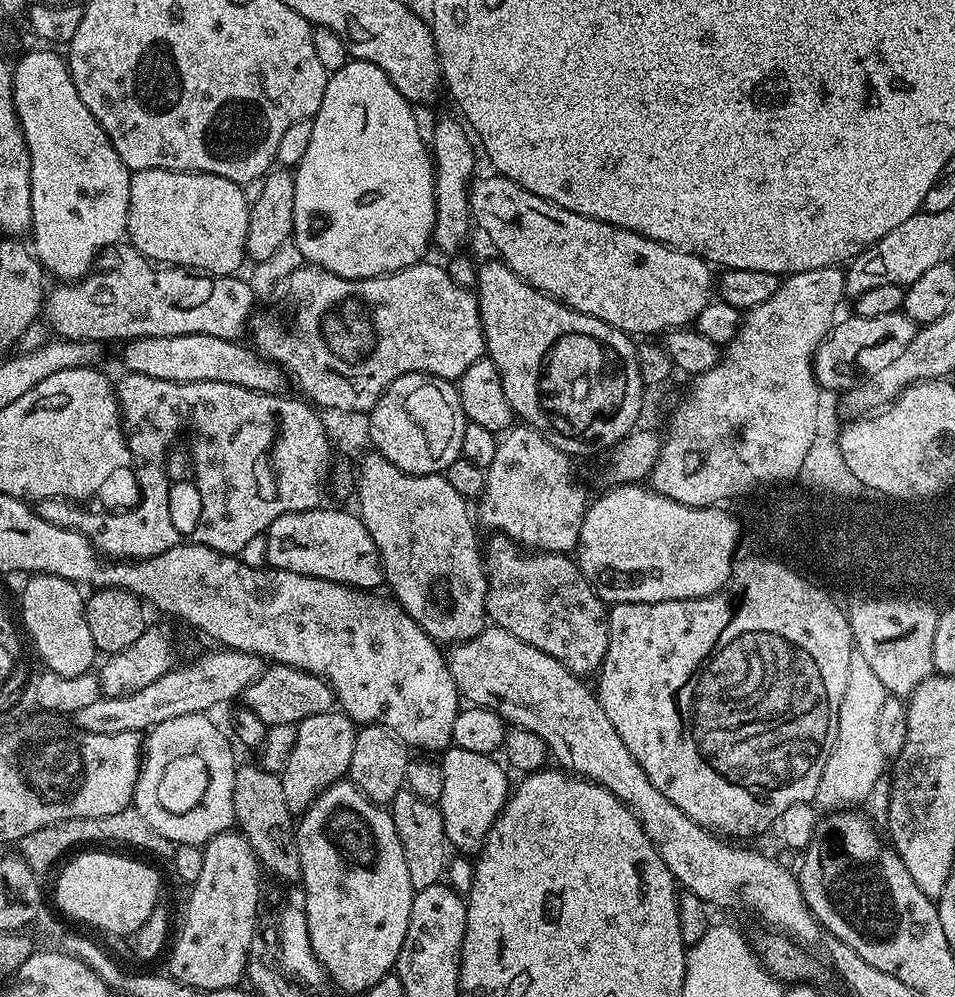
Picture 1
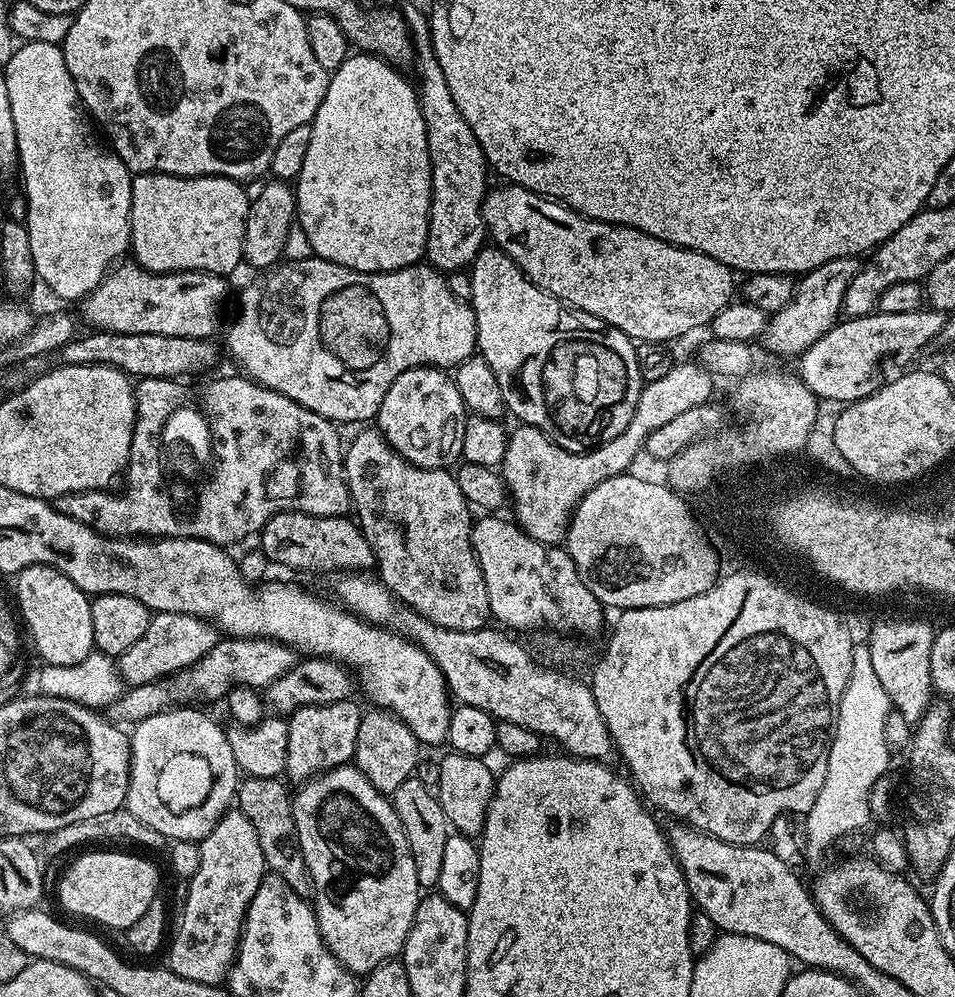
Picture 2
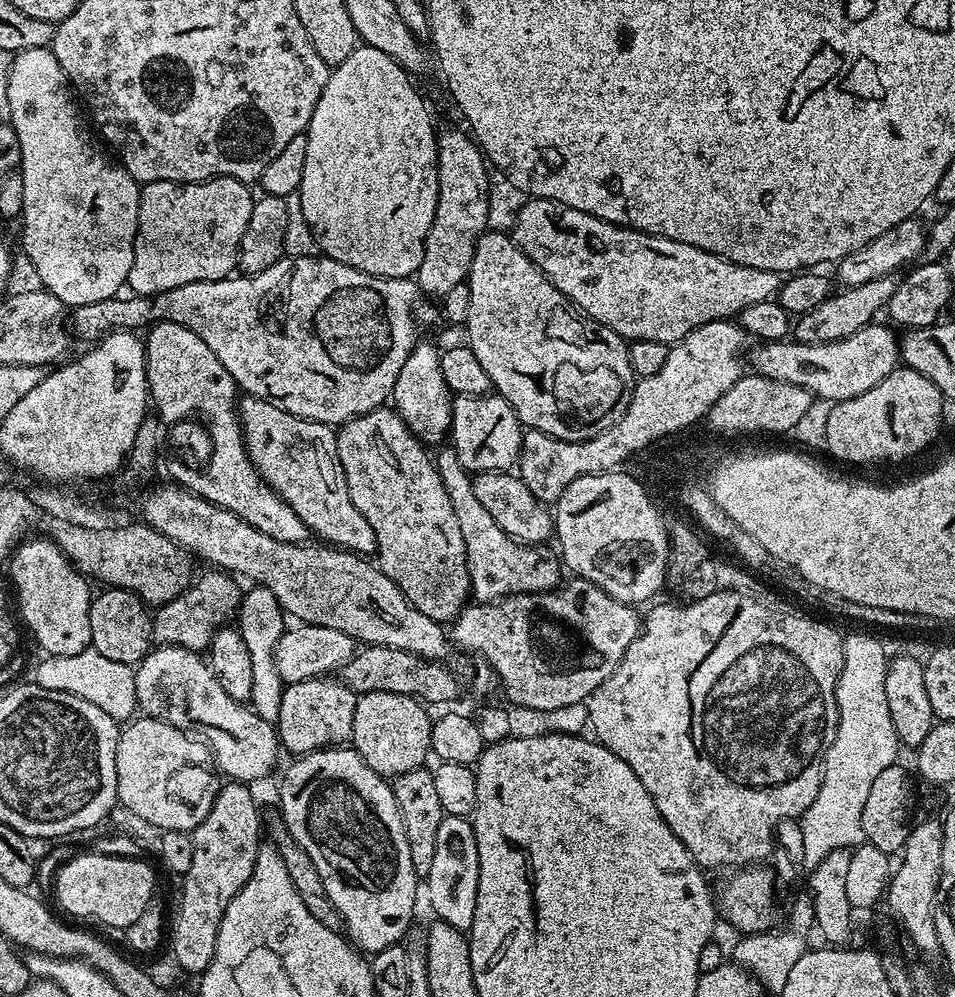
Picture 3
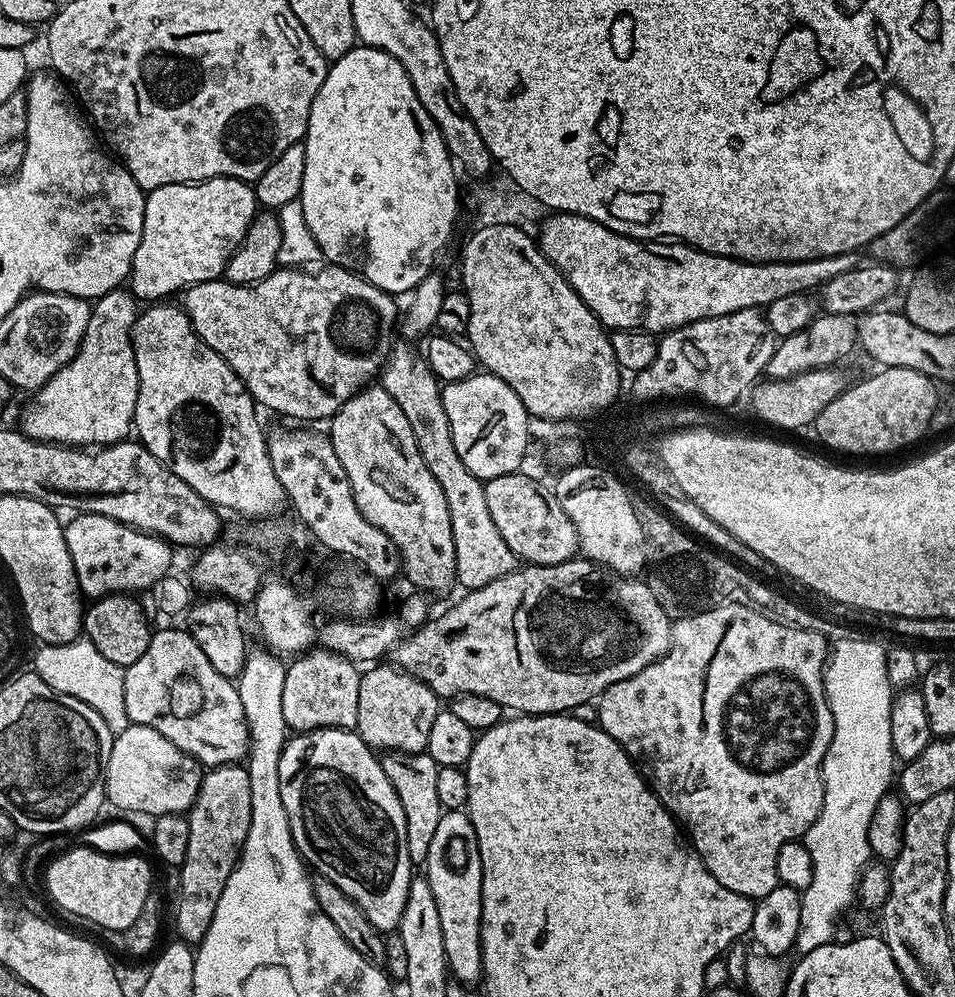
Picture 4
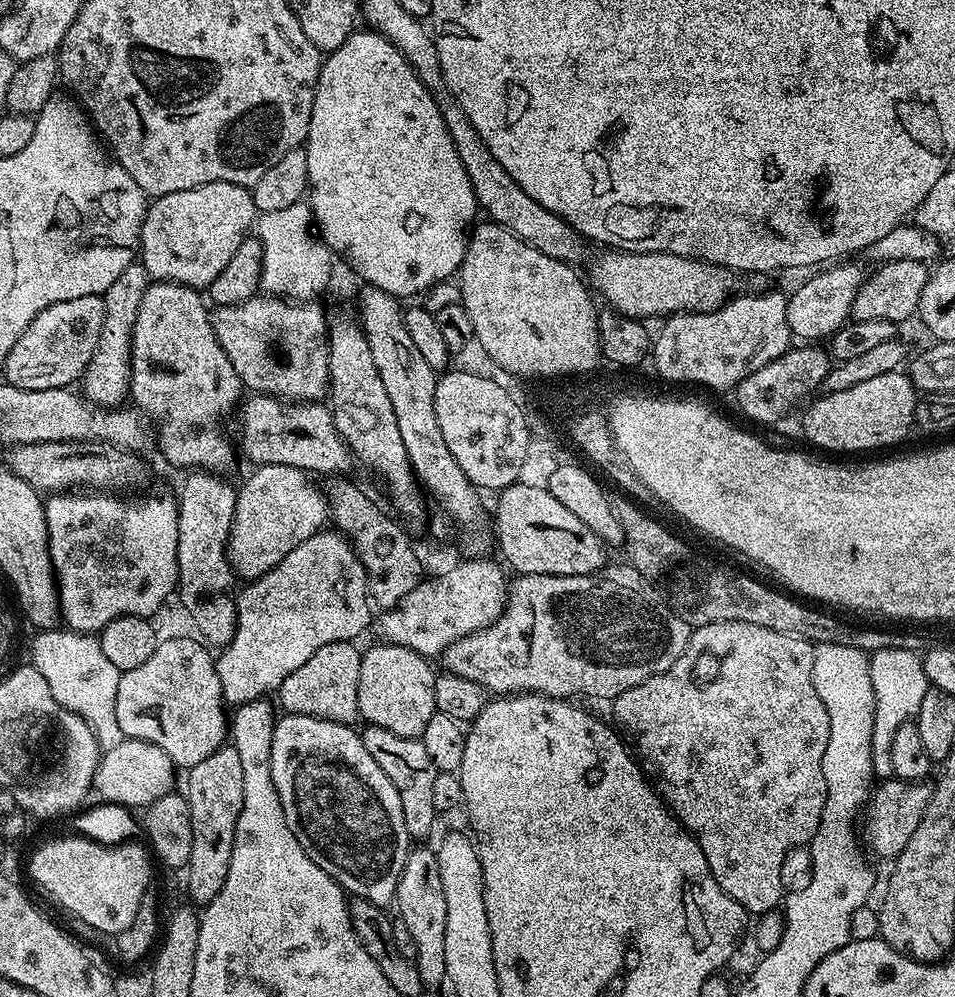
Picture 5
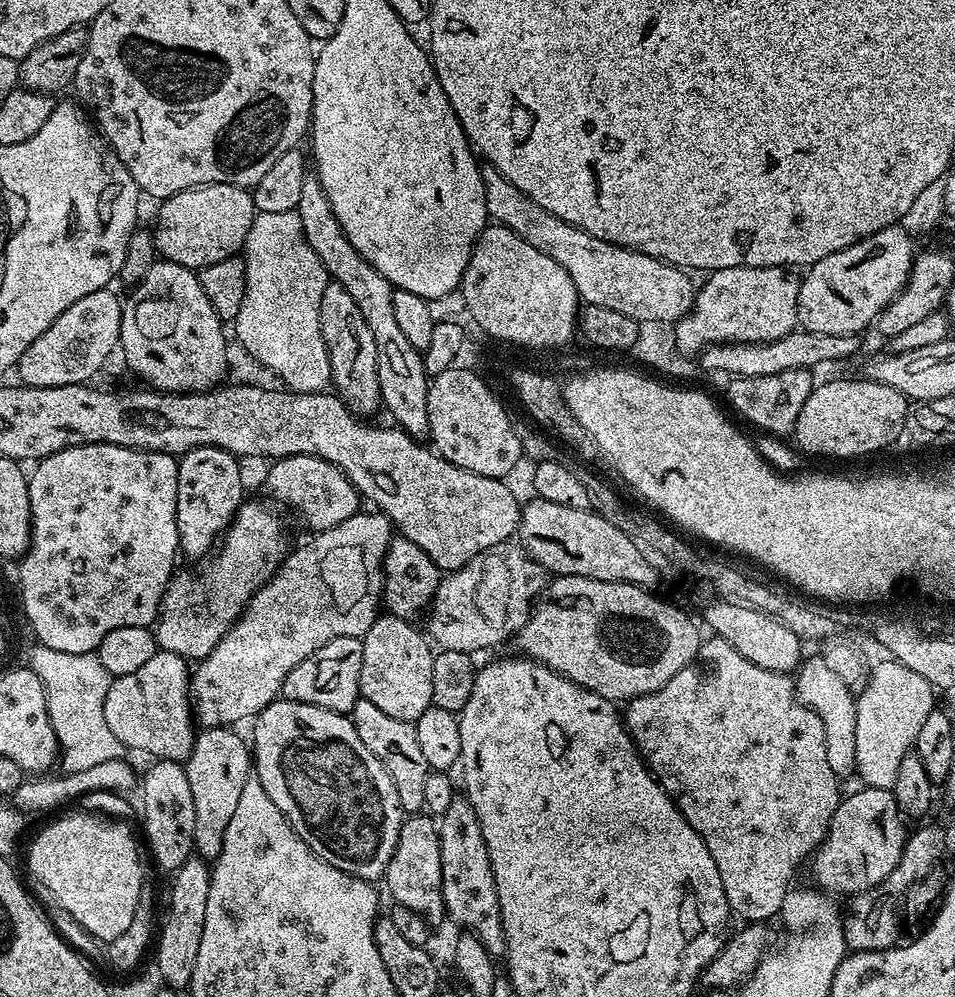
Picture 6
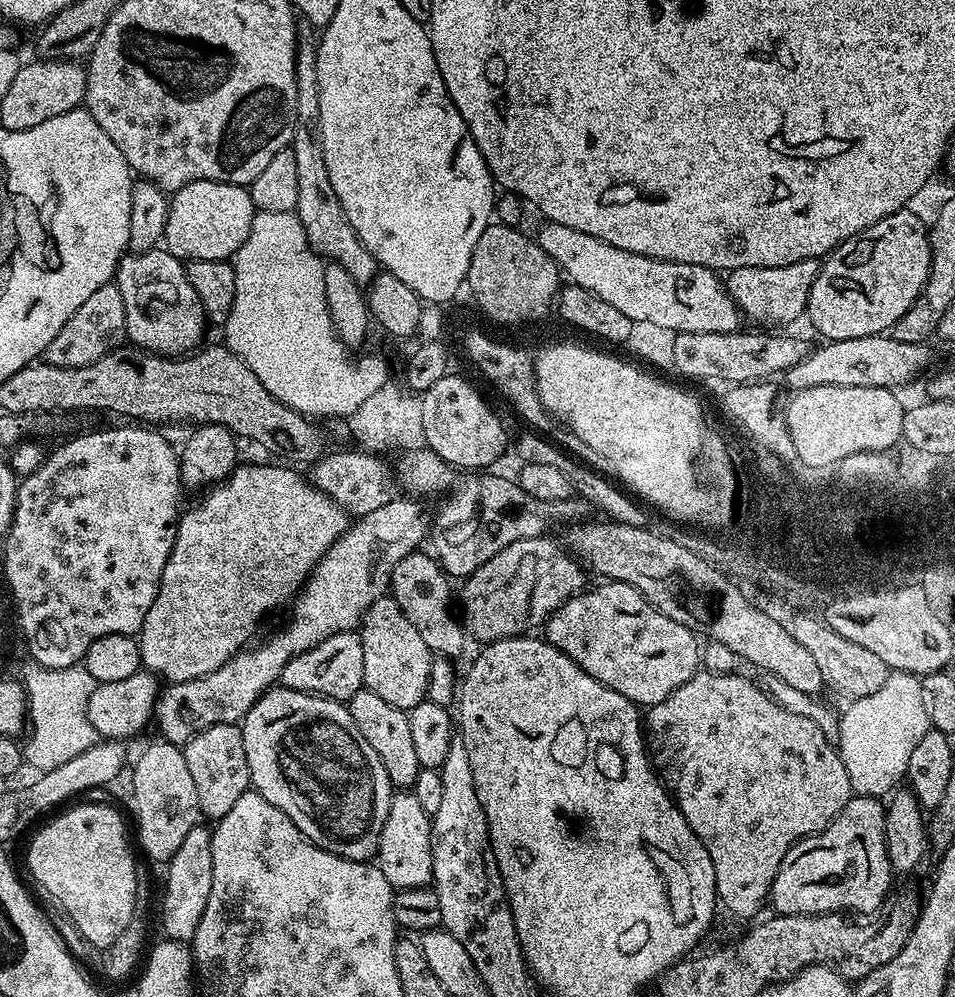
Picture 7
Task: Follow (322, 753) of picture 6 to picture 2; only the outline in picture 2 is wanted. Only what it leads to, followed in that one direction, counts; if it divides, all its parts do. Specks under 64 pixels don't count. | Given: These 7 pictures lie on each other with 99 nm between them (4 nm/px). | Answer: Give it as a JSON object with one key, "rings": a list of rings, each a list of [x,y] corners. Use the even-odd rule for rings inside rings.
{"rings":[[[352,764],[331,768],[305,780],[292,796],[292,813],[302,858],[308,867],[314,893],[314,911],[318,930],[335,960],[357,978],[373,972],[382,962],[397,959],[403,953],[406,934],[414,922],[422,889],[414,858],[398,822],[391,799],[379,792]]]}

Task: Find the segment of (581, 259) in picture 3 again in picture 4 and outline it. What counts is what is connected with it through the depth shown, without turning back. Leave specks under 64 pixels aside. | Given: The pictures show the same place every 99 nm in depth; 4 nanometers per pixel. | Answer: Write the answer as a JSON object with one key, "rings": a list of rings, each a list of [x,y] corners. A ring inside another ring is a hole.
{"rings":[[[552,212],[544,217],[539,225],[538,243],[540,251],[544,257],[565,278],[570,282],[570,286],[582,298],[582,302],[586,302],[586,306],[591,312],[598,317],[605,329],[615,330],[617,328],[640,328],[643,332],[653,334],[663,334],[665,332],[673,332],[675,328],[686,326],[690,322],[698,322],[706,318],[718,318],[722,314],[734,314],[738,310],[746,310],[747,308],[759,308],[761,310],[767,308],[770,302],[775,302],[778,298],[786,298],[789,294],[805,294],[815,293],[823,284],[830,282],[830,278],[838,278],[838,274],[846,274],[846,270],[854,270],[861,267],[862,259],[859,251],[847,252],[846,254],[834,254],[830,258],[814,258],[813,260],[803,260],[802,262],[770,262],[769,264],[751,264],[745,260],[731,260],[728,256],[711,256],[709,252],[702,252],[698,248],[691,247],[683,242],[656,242],[649,246],[647,243],[631,240],[628,236],[618,234],[614,230],[610,230],[606,226],[602,226],[598,222],[594,222],[585,216],[575,216],[569,212]]]}

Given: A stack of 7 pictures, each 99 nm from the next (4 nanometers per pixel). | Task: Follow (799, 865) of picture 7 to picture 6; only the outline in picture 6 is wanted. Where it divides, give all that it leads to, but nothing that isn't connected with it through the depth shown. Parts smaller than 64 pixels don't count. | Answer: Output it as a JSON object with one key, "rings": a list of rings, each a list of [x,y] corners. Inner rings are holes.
{"rings":[[[858,788],[857,792],[849,796],[847,793],[841,799],[824,841],[810,860],[815,887],[829,894],[841,892],[844,896],[852,896],[855,892],[871,893],[879,889],[880,883],[888,877],[890,870],[894,870],[894,866],[898,866],[904,853],[906,820],[900,815],[896,795],[891,788]]]}

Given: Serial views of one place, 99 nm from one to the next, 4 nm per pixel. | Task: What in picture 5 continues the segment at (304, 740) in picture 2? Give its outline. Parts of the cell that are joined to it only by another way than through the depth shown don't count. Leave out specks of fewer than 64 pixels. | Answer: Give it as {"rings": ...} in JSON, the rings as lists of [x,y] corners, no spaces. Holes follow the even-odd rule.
{"rings":[[[343,640],[322,646],[307,662],[302,662],[294,674],[290,674],[278,689],[279,707],[293,716],[313,716],[349,726],[360,720],[358,710],[358,670],[361,649],[355,643]]]}

